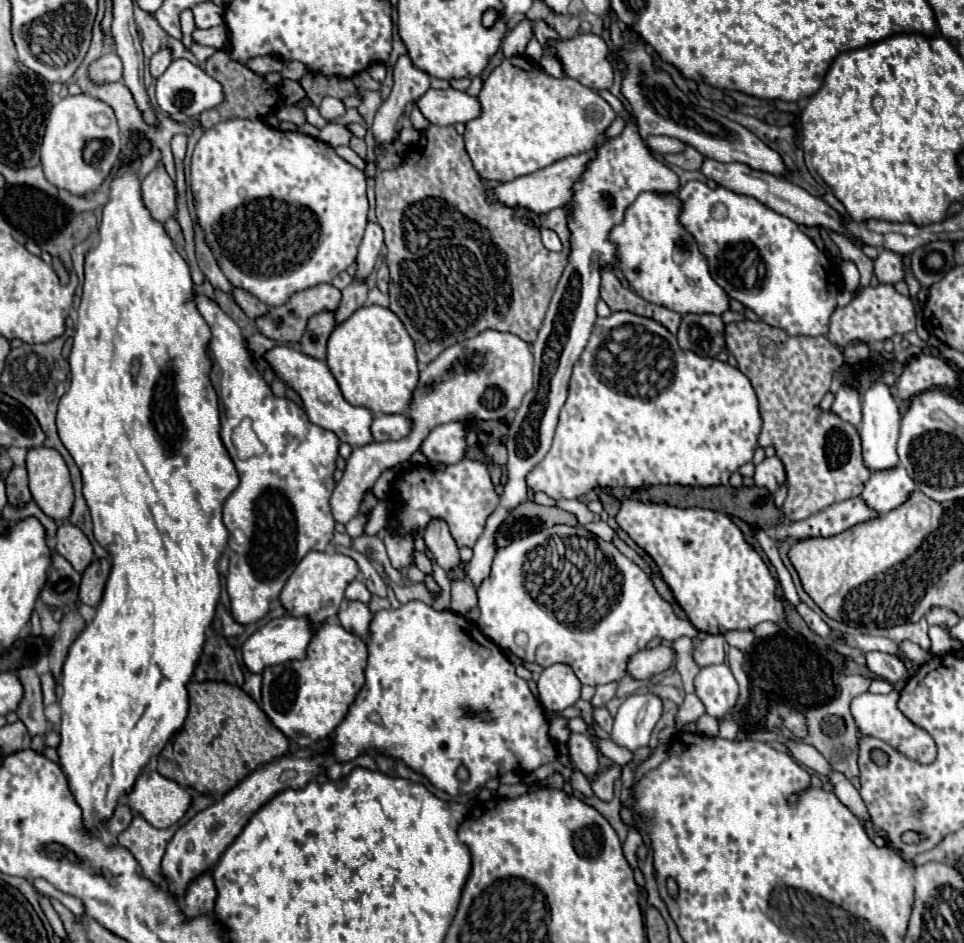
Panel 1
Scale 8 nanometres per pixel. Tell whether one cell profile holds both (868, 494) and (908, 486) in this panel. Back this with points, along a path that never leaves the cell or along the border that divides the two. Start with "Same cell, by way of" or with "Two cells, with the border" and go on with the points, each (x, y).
Same cell, by way of (869, 487), (900, 478)

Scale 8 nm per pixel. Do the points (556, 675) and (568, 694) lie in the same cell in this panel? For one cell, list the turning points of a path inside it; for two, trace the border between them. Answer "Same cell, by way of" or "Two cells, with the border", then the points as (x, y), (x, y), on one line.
Same cell, by way of (559, 686)

